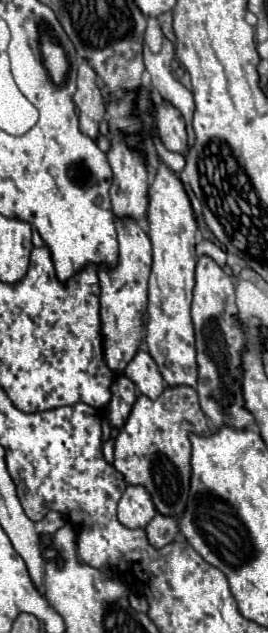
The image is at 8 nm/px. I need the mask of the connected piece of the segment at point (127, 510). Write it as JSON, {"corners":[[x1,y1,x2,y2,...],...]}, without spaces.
{"corners":[[128,485,118,503,118,521,128,529,142,529,156,515,150,493,142,485]]}

